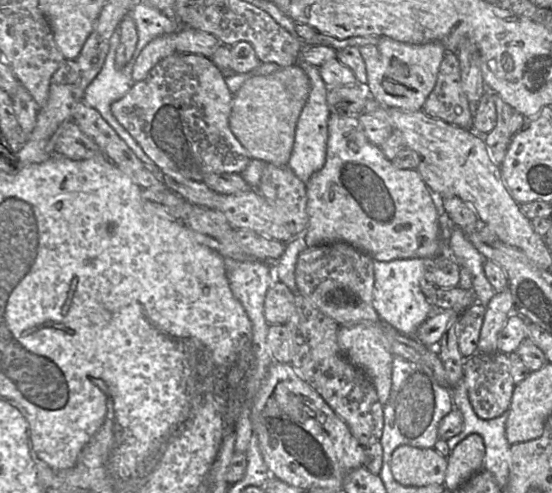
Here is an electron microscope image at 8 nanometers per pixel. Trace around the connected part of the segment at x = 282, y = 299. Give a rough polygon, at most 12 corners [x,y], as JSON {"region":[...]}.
{"region":[[275,280],[264,301],[269,325],[284,325],[295,293]]}

